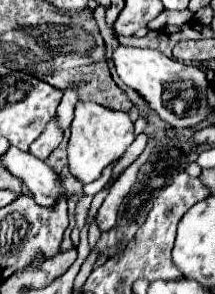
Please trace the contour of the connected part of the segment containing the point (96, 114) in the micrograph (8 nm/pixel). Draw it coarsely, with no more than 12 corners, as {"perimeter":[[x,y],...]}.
{"perimeter":[[77,103],[69,171],[83,185],[133,143],[127,113]]}

